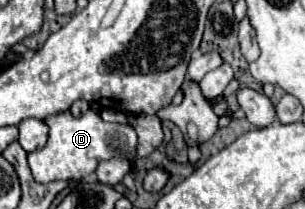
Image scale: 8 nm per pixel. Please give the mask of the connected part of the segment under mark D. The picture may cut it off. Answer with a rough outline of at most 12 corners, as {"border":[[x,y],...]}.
{"border":[[95,111],[53,115],[33,179],[81,179],[135,149],[129,125]]}

